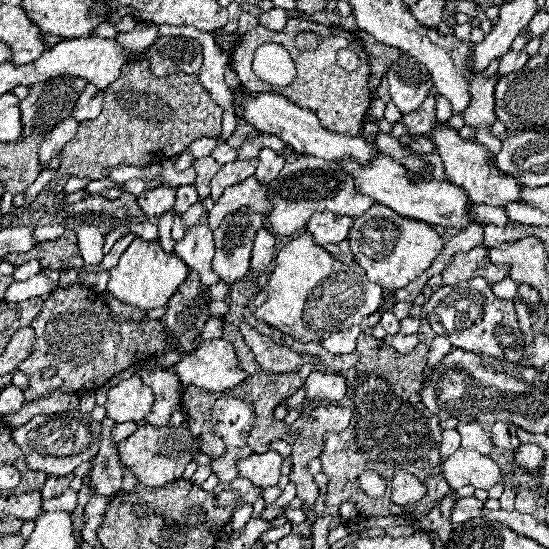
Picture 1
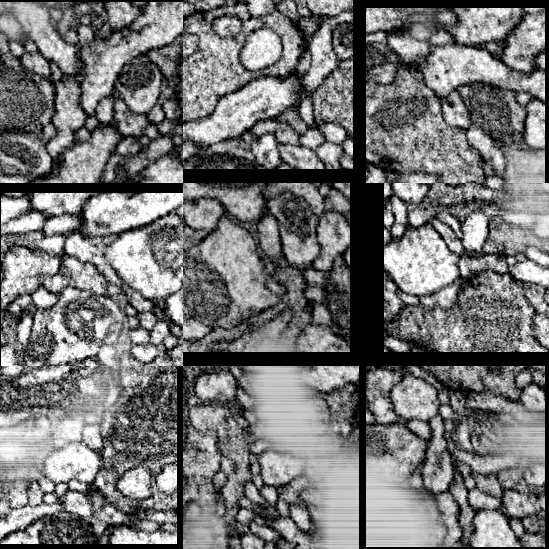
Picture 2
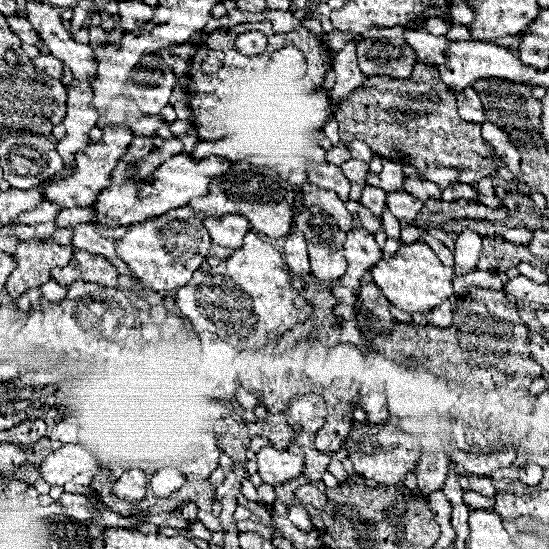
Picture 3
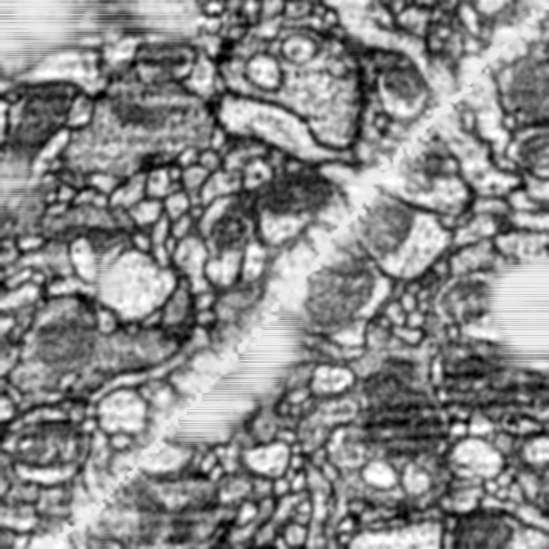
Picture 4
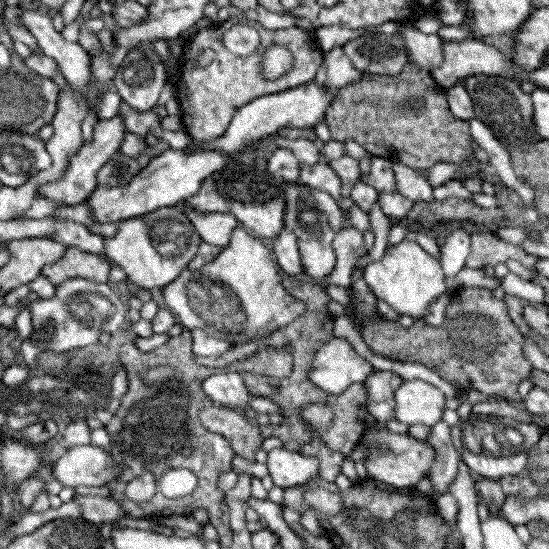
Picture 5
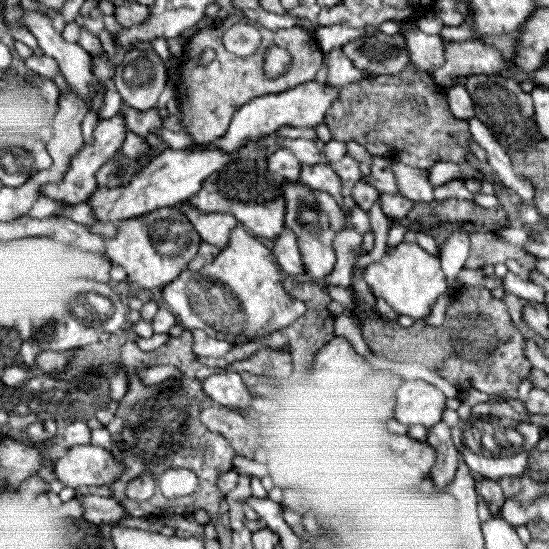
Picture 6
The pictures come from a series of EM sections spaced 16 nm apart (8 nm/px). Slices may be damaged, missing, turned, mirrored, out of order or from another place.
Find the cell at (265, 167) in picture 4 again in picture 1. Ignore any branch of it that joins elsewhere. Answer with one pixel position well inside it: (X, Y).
(270, 166)

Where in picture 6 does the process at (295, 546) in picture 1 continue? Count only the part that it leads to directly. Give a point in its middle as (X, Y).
(264, 540)

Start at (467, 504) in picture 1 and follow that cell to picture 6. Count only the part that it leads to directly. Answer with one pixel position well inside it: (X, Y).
(105, 511)

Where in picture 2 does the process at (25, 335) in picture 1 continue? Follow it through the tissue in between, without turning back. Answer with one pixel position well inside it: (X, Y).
(544, 329)

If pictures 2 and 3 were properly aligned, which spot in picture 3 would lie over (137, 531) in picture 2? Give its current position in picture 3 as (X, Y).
(132, 534)

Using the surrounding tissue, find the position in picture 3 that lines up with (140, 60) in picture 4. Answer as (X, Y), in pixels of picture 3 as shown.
(410, 54)

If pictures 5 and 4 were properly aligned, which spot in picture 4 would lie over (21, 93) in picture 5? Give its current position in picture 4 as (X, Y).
(535, 84)

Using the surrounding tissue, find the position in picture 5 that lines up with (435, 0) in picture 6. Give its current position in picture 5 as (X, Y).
(435, 0)

